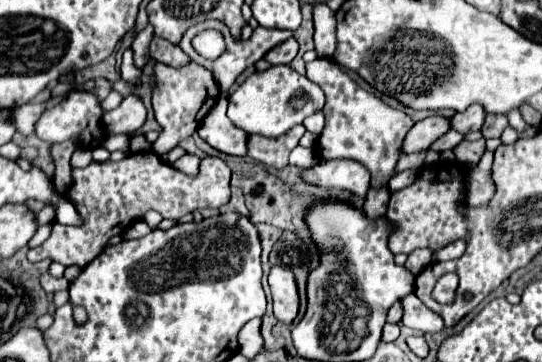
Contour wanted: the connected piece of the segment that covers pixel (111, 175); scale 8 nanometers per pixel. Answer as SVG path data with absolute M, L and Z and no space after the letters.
M153 151L133 153L123 161L93 161L83 169L73 169L73 185L67 193L69 201L75 203L77 213L85 219L85 225L65 227L53 223L51 237L43 245L31 249L27 257L33 263L49 257L65 267L77 265L83 269L107 247L113 235L121 235L149 209L159 211L165 219L179 219L195 209L219 209L231 197L229 181L231 171L219 157L203 157L195 177L167 165Z

